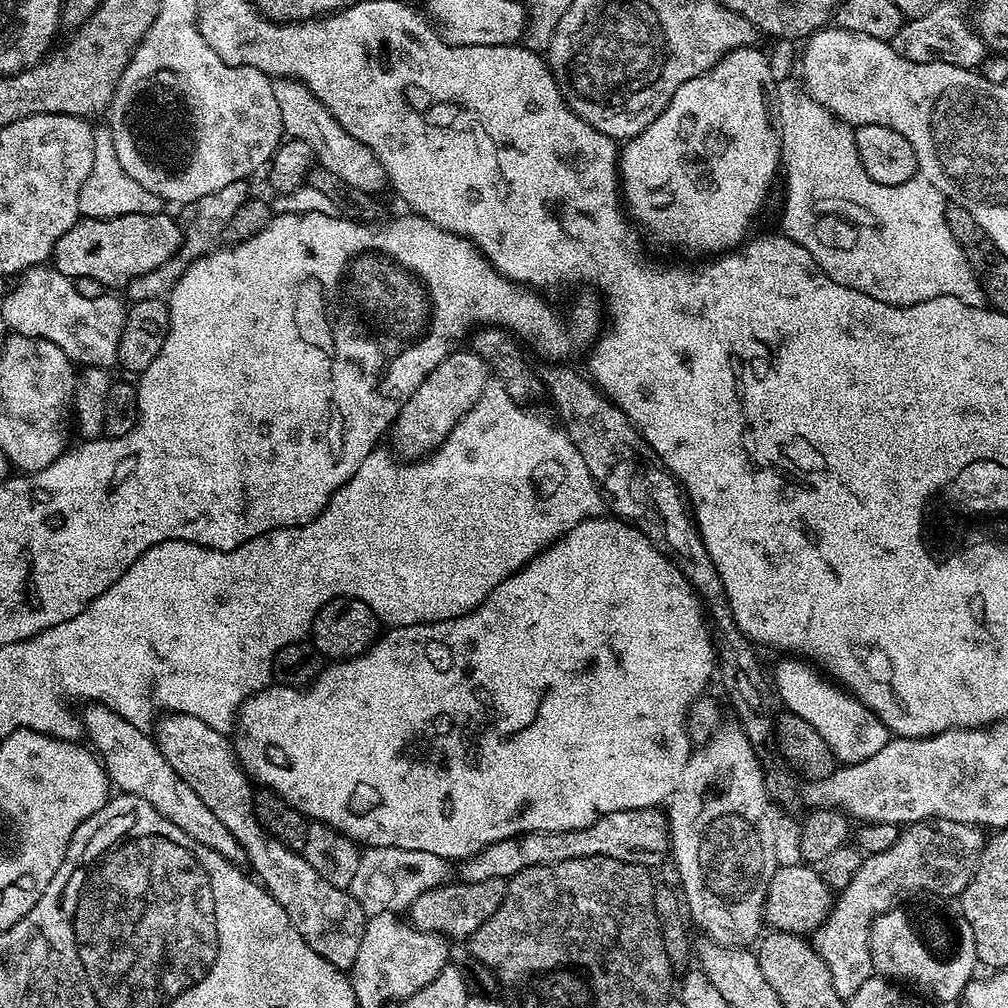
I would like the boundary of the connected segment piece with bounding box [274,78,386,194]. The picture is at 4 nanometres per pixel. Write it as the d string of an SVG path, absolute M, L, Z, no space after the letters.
M280 78L274 83L274 98L278 98L278 110L282 110L285 133L297 140L307 140L318 157L319 167L338 174L342 182L369 194L380 194L386 188L384 168L378 158L358 138L354 138L334 117L329 116L324 104L299 80Z

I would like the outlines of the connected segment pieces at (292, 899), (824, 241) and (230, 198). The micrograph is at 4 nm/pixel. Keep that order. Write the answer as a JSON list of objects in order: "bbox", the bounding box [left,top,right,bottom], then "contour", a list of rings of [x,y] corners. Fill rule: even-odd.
[{"bbox":[154,712,366,969],"contour":[[[168,712],[161,715],[155,721],[155,728],[154,739],[160,748],[160,753],[166,758],[166,762],[170,762],[170,766],[174,766],[174,770],[183,778],[186,786],[190,786],[190,790],[194,790],[194,794],[198,794],[198,798],[202,798],[202,802],[206,802],[206,807],[218,817],[218,822],[222,822],[222,826],[226,826],[226,830],[230,830],[230,834],[234,834],[234,838],[244,851],[247,867],[253,868],[251,871],[254,873],[255,879],[267,888],[268,893],[278,902],[278,906],[282,906],[282,910],[286,910],[286,918],[290,918],[294,930],[298,930],[298,934],[302,934],[302,938],[310,946],[310,950],[314,950],[319,956],[326,958],[326,962],[334,965],[335,968],[351,969],[352,964],[358,958],[358,946],[362,946],[362,934],[366,923],[362,906],[358,906],[351,891],[330,886],[330,882],[326,882],[326,878],[322,878],[322,874],[318,874],[318,870],[314,870],[314,866],[310,866],[310,862],[306,862],[306,858],[299,851],[278,842],[258,823],[252,801],[253,781],[248,773],[240,767],[240,761],[236,759],[236,749],[230,743],[229,737],[223,732],[206,726],[206,722],[202,722],[202,718],[194,718],[190,714],[181,712]]]},{"bbox":[767,40,985,308],"contour":[[[776,40],[773,43],[772,52],[767,55],[768,65],[771,70],[771,78],[774,84],[774,108],[778,113],[778,135],[780,138],[780,162],[782,165],[782,180],[784,176],[784,213],[780,216],[780,224],[783,235],[789,236],[794,242],[798,242],[798,246],[802,246],[806,250],[810,250],[810,254],[814,258],[814,262],[818,262],[818,266],[824,271],[828,277],[834,282],[838,282],[847,288],[858,290],[862,294],[870,294],[870,298],[878,298],[878,302],[886,302],[894,308],[905,308],[906,306],[914,306],[926,302],[930,298],[942,298],[949,296],[950,298],[958,298],[962,302],[966,302],[966,306],[974,306],[975,308],[985,307],[984,291],[980,285],[980,279],[976,277],[975,270],[970,266],[970,262],[965,258],[962,246],[958,246],[958,242],[954,238],[954,234],[950,234],[950,226],[946,222],[946,198],[938,190],[938,186],[934,186],[934,182],[930,182],[919,174],[911,176],[906,182],[902,182],[898,186],[882,186],[878,182],[874,182],[867,174],[862,166],[862,158],[858,158],[858,146],[856,145],[856,128],[848,124],[844,120],[838,120],[833,116],[830,110],[826,110],[819,102],[812,99],[802,89],[799,79],[785,80],[791,72],[794,72],[797,59],[797,51],[795,41],[792,40]]]},{"bbox":[126,180,250,302],"contour":[[[242,180],[230,182],[230,186],[222,186],[220,190],[214,190],[212,194],[206,194],[202,198],[183,205],[179,209],[178,220],[182,225],[184,241],[180,244],[176,255],[171,256],[166,262],[162,262],[162,266],[158,266],[156,270],[150,270],[148,274],[142,274],[131,280],[126,286],[126,293],[128,292],[129,296],[127,299],[132,302],[161,299],[165,294],[171,292],[176,284],[176,279],[187,270],[192,261],[202,255],[207,255],[217,247],[218,241],[216,240],[220,236],[223,237],[230,218],[234,216],[234,210],[238,210],[238,206],[242,206],[242,202],[246,202],[250,198],[248,186]]]}]

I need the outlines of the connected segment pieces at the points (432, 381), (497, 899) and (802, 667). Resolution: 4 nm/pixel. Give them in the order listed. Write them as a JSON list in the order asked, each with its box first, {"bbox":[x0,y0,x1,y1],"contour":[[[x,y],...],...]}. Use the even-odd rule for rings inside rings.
[{"bbox":[390,350,489,462],"contour":[[[471,350],[450,353],[445,360],[438,362],[438,366],[434,366],[434,370],[430,370],[430,374],[426,374],[422,386],[418,386],[418,390],[414,390],[414,394],[410,394],[408,401],[400,407],[396,422],[390,429],[390,437],[396,443],[395,451],[408,462],[431,456],[442,442],[446,442],[454,426],[475,406],[478,398],[482,398],[482,390],[486,390],[489,383],[488,361],[479,354]]]},{"bbox":[406,880,508,941],"contour":[[[487,880],[486,882],[449,882],[440,884],[437,888],[425,888],[420,897],[407,909],[406,916],[413,928],[421,932],[439,932],[449,941],[467,941],[468,937],[502,906],[508,885],[503,880]]]},{"bbox":[774,658,890,765],"contour":[[[784,658],[780,665],[776,668],[776,684],[774,680],[774,688],[780,691],[780,696],[784,699],[784,708],[787,709],[789,712],[793,712],[794,715],[797,715],[798,718],[804,718],[806,722],[810,724],[810,726],[814,726],[814,729],[826,740],[828,746],[830,746],[830,750],[833,751],[834,756],[836,757],[837,761],[841,765],[846,764],[857,764],[858,762],[866,762],[866,758],[874,758],[874,754],[878,754],[878,750],[882,750],[882,746],[886,746],[890,739],[890,733],[887,728],[883,724],[883,722],[876,717],[873,712],[861,700],[856,699],[855,696],[849,694],[839,683],[833,682],[823,671],[817,670],[811,663],[805,662],[803,659],[800,658]]]}]

